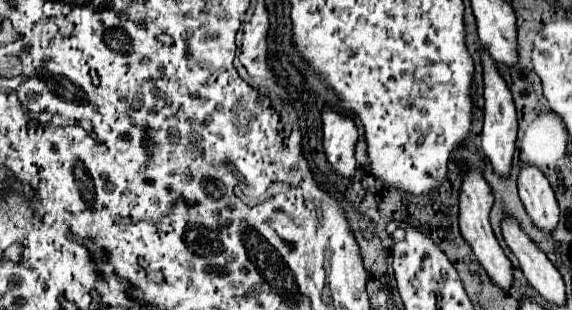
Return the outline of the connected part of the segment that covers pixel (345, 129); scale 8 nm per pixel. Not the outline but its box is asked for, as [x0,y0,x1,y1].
[323,106,359,178]

